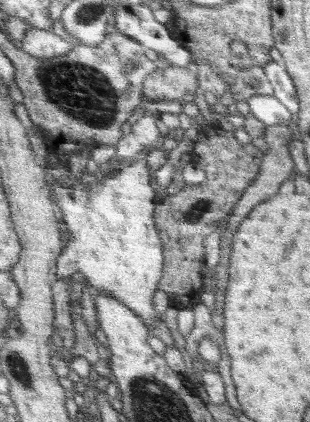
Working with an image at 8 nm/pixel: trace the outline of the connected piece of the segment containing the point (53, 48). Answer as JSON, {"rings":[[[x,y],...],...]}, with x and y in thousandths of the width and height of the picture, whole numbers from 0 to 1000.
{"rings":[[[90,69],[71,102],[84,123],[123,137],[200,133],[219,128],[232,114],[219,95],[181,83],[168,71]]]}

